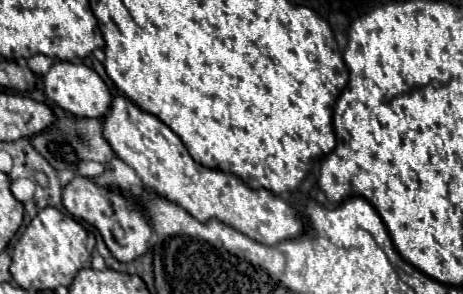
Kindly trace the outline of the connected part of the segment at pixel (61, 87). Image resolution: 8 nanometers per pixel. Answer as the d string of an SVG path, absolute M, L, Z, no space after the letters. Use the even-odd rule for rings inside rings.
M55 62L51 66L51 70L43 76L43 86L45 86L45 94L51 102L55 102L65 112L71 112L79 118L103 118L111 108L113 96L111 96L107 84L101 80L101 76L93 68L87 68L85 64Z

